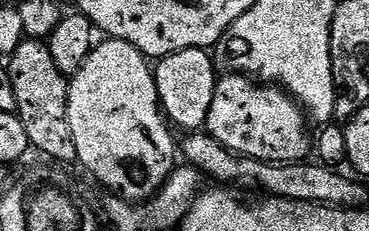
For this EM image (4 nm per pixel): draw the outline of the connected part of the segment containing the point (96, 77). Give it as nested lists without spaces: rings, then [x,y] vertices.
[[[107,38],[100,41],[89,52],[79,71],[70,75],[67,91],[69,128],[73,128],[73,144],[77,144],[78,165],[83,165],[105,189],[111,190],[107,192],[112,195],[136,204],[142,203],[142,198],[154,198],[176,165],[177,142],[171,139],[172,131],[159,105],[155,72],[147,55],[125,40]]]

